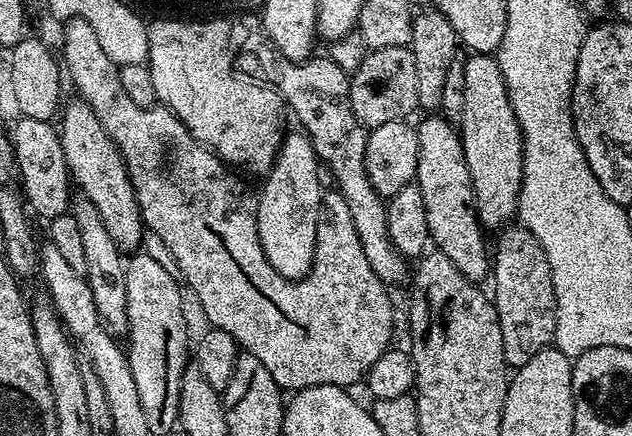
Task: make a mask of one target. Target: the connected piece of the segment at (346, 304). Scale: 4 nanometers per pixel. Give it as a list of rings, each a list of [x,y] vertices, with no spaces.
[[[68,17],[63,25],[66,26],[62,29],[60,61],[68,74],[69,84],[71,81],[78,88],[77,96],[87,101],[92,111],[96,111],[96,119],[100,119],[104,131],[108,131],[122,153],[142,212],[143,226],[164,239],[168,251],[172,251],[172,259],[176,259],[178,277],[190,284],[203,315],[210,320],[209,324],[220,331],[228,331],[238,346],[256,355],[283,391],[297,391],[317,385],[351,387],[357,381],[361,382],[372,363],[376,363],[376,359],[391,348],[394,305],[386,294],[389,293],[387,286],[383,285],[376,271],[372,271],[364,256],[360,235],[356,235],[356,223],[352,223],[348,203],[344,203],[341,193],[327,192],[322,198],[314,262],[308,276],[298,281],[280,276],[272,263],[268,263],[260,247],[255,190],[250,190],[237,177],[239,174],[207,145],[199,143],[171,109],[136,107],[136,103],[124,95],[124,87],[120,87],[119,66],[104,55],[104,47],[100,47],[100,39],[96,39],[96,31],[88,27],[86,19]]]

